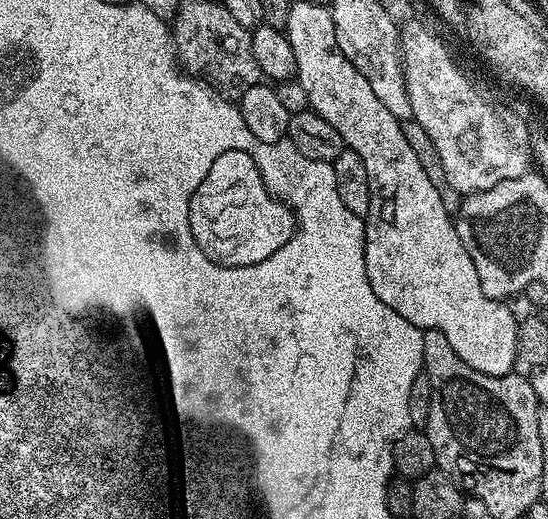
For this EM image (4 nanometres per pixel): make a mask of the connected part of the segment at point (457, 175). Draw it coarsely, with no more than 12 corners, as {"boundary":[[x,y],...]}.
{"boundary":[[401,30],[411,118],[460,190],[519,153],[435,38]]}

